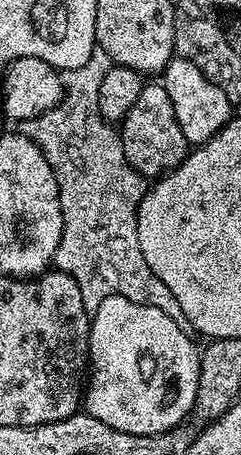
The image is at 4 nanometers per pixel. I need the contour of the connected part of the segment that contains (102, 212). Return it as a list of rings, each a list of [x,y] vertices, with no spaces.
[[[100,47],[94,48],[91,59],[87,59],[83,67],[68,70],[63,81],[65,96],[61,102],[51,111],[19,125],[20,132],[30,137],[43,151],[47,163],[51,163],[59,187],[63,227],[53,260],[60,272],[69,273],[79,282],[79,291],[83,291],[83,299],[90,307],[96,306],[105,297],[119,295],[135,303],[159,307],[163,315],[171,315],[171,319],[184,322],[185,316],[179,303],[175,303],[175,295],[171,295],[167,283],[163,283],[163,279],[159,279],[159,275],[147,267],[147,259],[143,259],[143,251],[139,247],[137,208],[145,197],[146,178],[129,167],[123,155],[120,132],[105,121],[99,111],[99,87],[110,64],[107,54]]]

